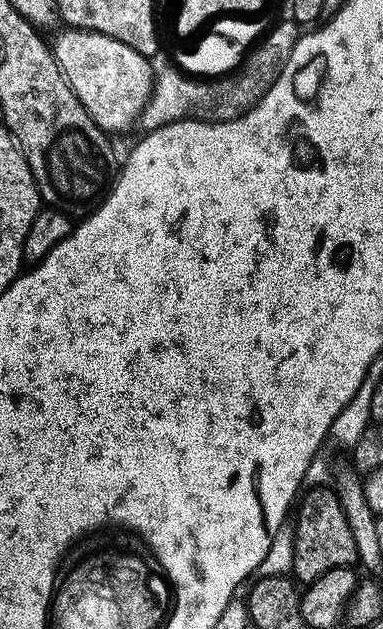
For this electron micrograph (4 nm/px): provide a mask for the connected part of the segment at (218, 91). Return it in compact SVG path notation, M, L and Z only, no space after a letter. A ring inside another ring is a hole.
M263 41L259 45L259 50L253 50L251 49L245 55L244 61L236 70L223 74L222 77L215 77L213 80L186 74L174 64L157 67L154 70L153 105L156 104L162 109L161 117L166 120L182 118L182 112L184 112L184 118L194 119L194 112L200 112L200 110L202 110L201 121L211 124L230 122L233 118L239 118L266 95L266 90L275 80L275 75L267 72L264 67L271 63L272 56L278 51L277 48Z

